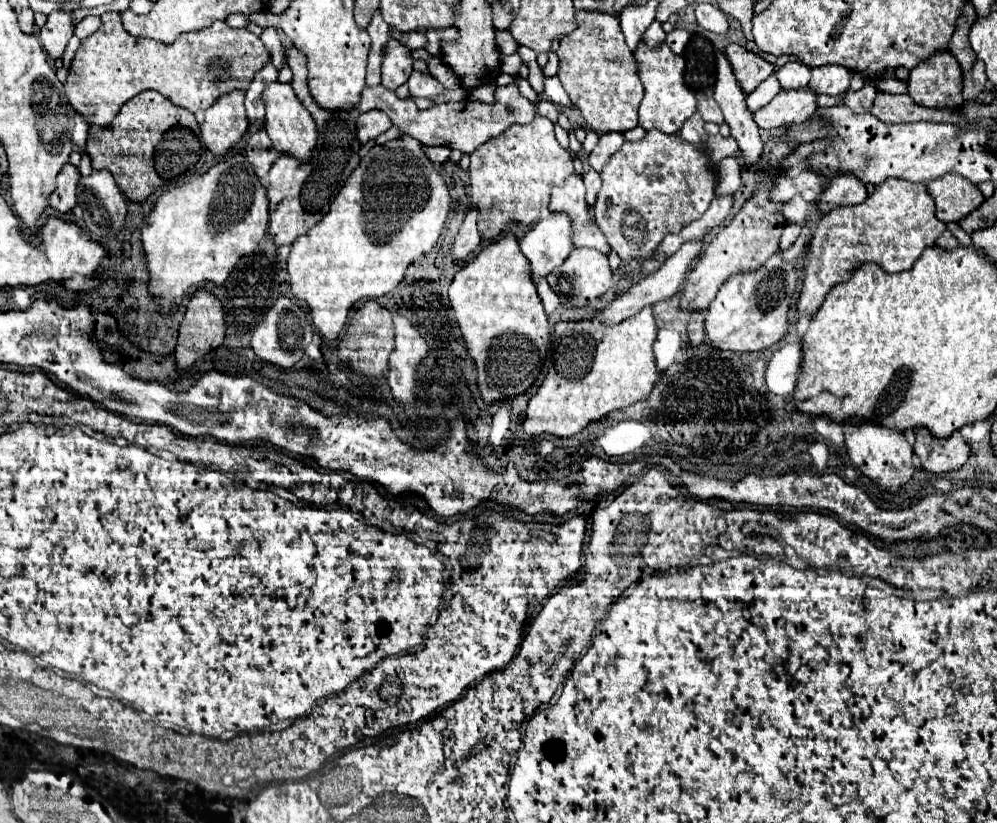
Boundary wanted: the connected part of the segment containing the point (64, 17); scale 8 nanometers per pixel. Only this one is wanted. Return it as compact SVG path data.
M58 10L48 14L48 22L40 30L40 44L52 58L60 58L68 40L74 36L74 18L72 12Z

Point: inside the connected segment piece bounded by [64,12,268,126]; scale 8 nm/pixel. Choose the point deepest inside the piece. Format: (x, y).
(112, 66)

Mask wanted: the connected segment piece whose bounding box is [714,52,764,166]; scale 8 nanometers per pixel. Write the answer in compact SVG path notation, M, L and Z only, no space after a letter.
M718 52L716 56L716 68L718 78L714 86L714 100L718 102L724 120L728 122L732 136L738 140L740 152L744 156L746 166L754 166L762 158L762 138L760 128L756 126L752 112L746 106L746 94L740 90L740 84L736 82L736 76L732 74L732 66L724 52Z

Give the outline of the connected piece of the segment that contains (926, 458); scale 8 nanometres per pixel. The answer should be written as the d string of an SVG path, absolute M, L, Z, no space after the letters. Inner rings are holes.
M916 428L914 432L914 454L928 472L950 472L958 470L970 456L970 446L960 436L960 430L948 438L932 438L928 428Z

